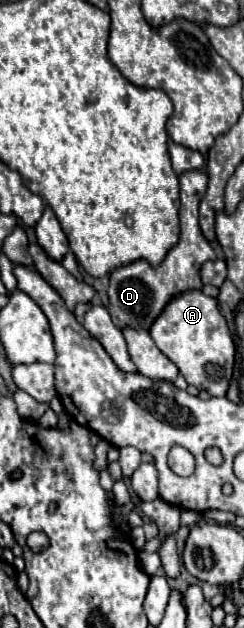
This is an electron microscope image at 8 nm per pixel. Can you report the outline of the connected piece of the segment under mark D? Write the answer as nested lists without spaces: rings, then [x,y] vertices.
[[[185,171],[179,175],[179,185],[181,185],[179,243],[169,249],[169,253],[165,255],[159,267],[151,267],[149,261],[139,259],[139,261],[133,261],[131,265],[117,267],[109,275],[109,313],[113,317],[113,323],[119,329],[123,325],[129,325],[129,327],[147,331],[173,295],[203,287],[201,277],[199,277],[199,267],[205,261],[215,261],[215,251],[199,229],[199,201],[203,199],[205,189],[207,189],[207,173],[205,171]]]

